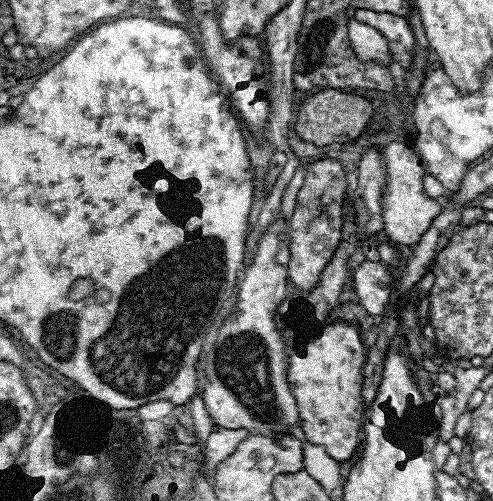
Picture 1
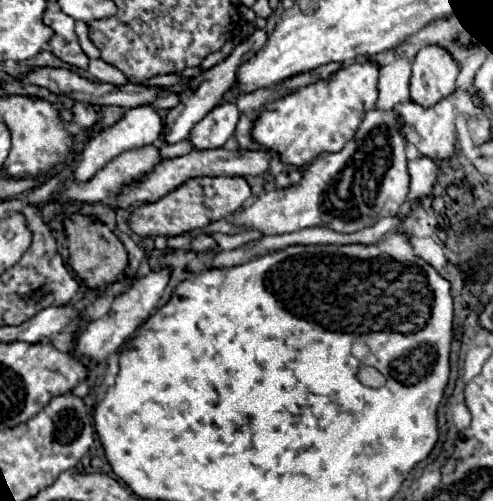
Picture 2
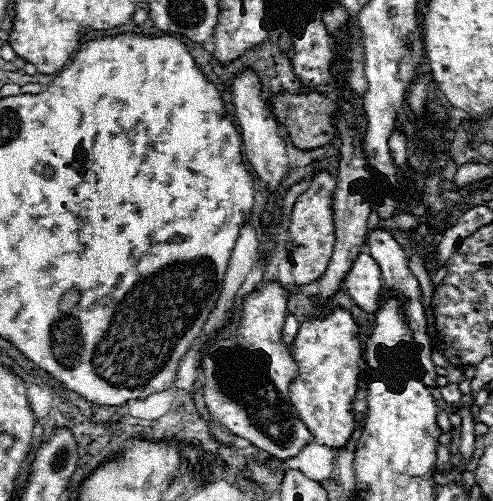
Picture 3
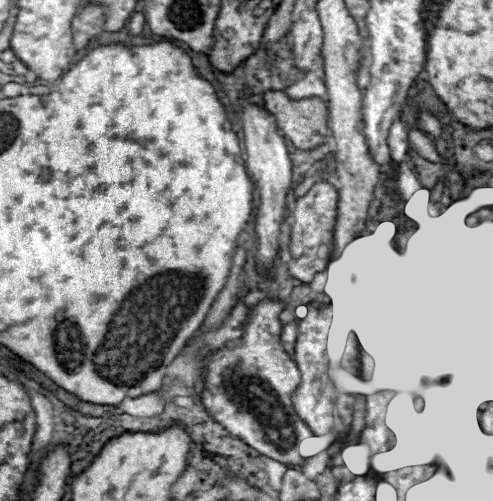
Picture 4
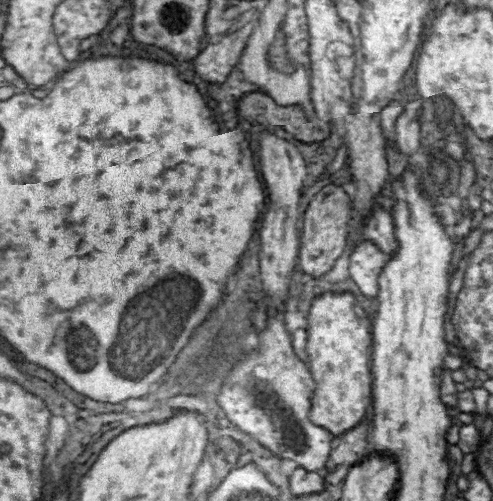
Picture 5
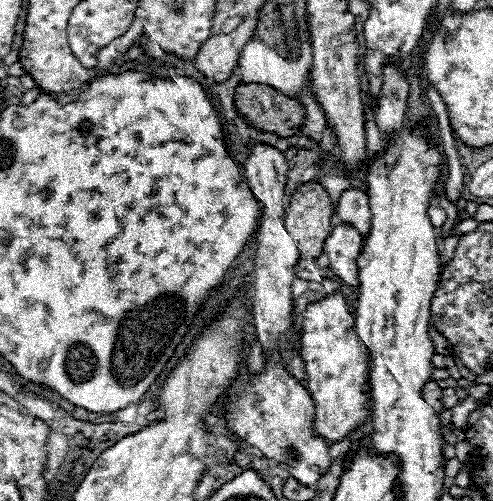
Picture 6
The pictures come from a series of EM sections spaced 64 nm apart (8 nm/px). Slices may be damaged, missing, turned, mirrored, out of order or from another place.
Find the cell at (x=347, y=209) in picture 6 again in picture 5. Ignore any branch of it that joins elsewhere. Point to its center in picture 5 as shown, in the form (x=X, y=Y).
(x=380, y=229)

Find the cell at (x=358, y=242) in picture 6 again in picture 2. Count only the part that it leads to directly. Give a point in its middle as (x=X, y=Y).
(x=211, y=130)

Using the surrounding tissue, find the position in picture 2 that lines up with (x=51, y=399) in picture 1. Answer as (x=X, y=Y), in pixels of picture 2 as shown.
(x=473, y=344)

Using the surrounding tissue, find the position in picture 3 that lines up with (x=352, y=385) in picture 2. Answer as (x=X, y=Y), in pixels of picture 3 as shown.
(x=77, y=274)

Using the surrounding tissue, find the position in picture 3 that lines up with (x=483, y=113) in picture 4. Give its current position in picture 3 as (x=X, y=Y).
(x=483, y=113)

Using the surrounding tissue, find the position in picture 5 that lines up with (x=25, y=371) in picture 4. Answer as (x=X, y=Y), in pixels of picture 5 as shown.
(x=36, y=369)

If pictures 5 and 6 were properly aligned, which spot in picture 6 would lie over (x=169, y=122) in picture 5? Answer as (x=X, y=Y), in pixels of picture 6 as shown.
(x=187, y=128)

